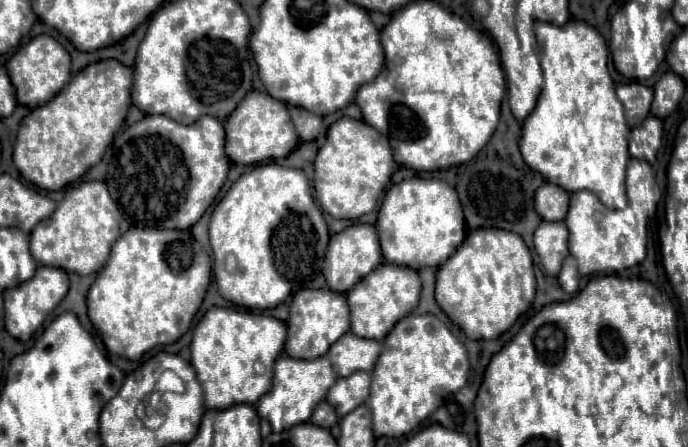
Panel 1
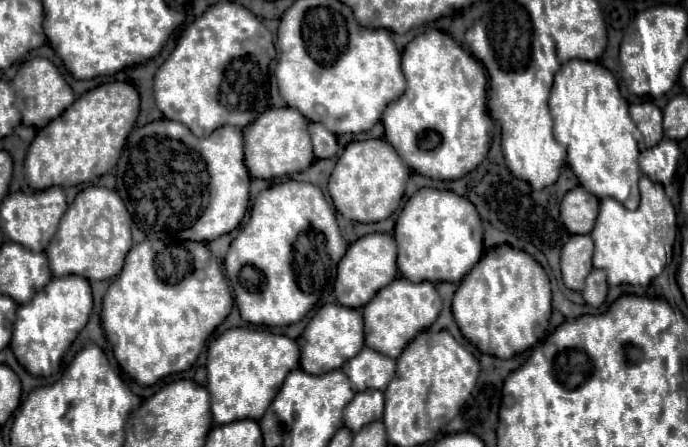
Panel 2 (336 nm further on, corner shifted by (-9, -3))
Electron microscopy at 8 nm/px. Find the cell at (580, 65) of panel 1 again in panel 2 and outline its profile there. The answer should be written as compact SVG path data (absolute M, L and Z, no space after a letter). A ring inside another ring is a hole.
M568 61L556 73L550 93L550 113L554 119L554 137L568 147L568 165L580 179L580 185L598 199L610 197L628 209L636 209L640 203L636 127L614 75L600 63Z

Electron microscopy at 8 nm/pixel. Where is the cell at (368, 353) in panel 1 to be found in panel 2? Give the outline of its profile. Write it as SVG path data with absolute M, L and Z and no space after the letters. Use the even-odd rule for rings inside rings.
M364 347L356 357L344 363L342 371L346 371L354 391L366 391L366 389L378 389L384 391L386 383L394 377L394 367L396 361L370 349Z

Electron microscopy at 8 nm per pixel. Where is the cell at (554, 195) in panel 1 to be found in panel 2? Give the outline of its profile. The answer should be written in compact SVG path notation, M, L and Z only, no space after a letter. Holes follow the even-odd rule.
M578 185L564 195L564 201L560 205L560 217L572 235L586 235L594 229L598 209L600 201Z

